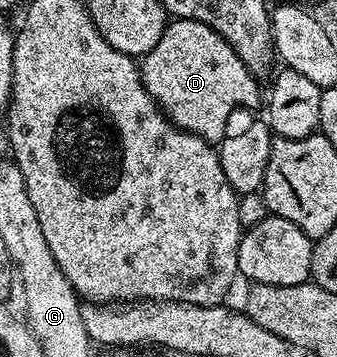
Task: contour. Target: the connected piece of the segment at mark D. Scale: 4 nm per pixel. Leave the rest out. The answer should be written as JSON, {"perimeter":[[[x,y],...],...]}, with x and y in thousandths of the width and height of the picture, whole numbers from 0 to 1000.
{"perimeter":[[[510,53],[445,146],[412,174],[415,218],[490,328],[528,361],[588,378],[620,401],[650,401],[680,370],[677,336],[709,294],[774,291],[777,249],[718,165],[611,64]]]}

